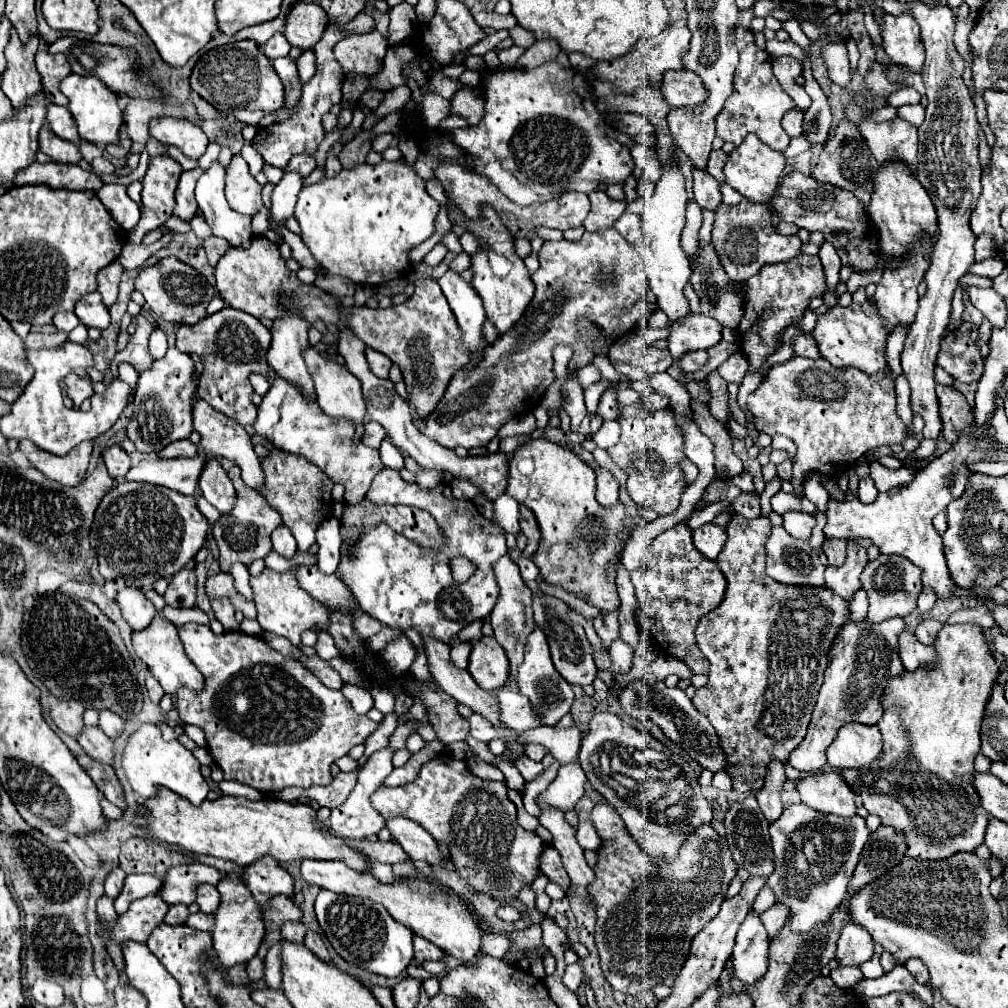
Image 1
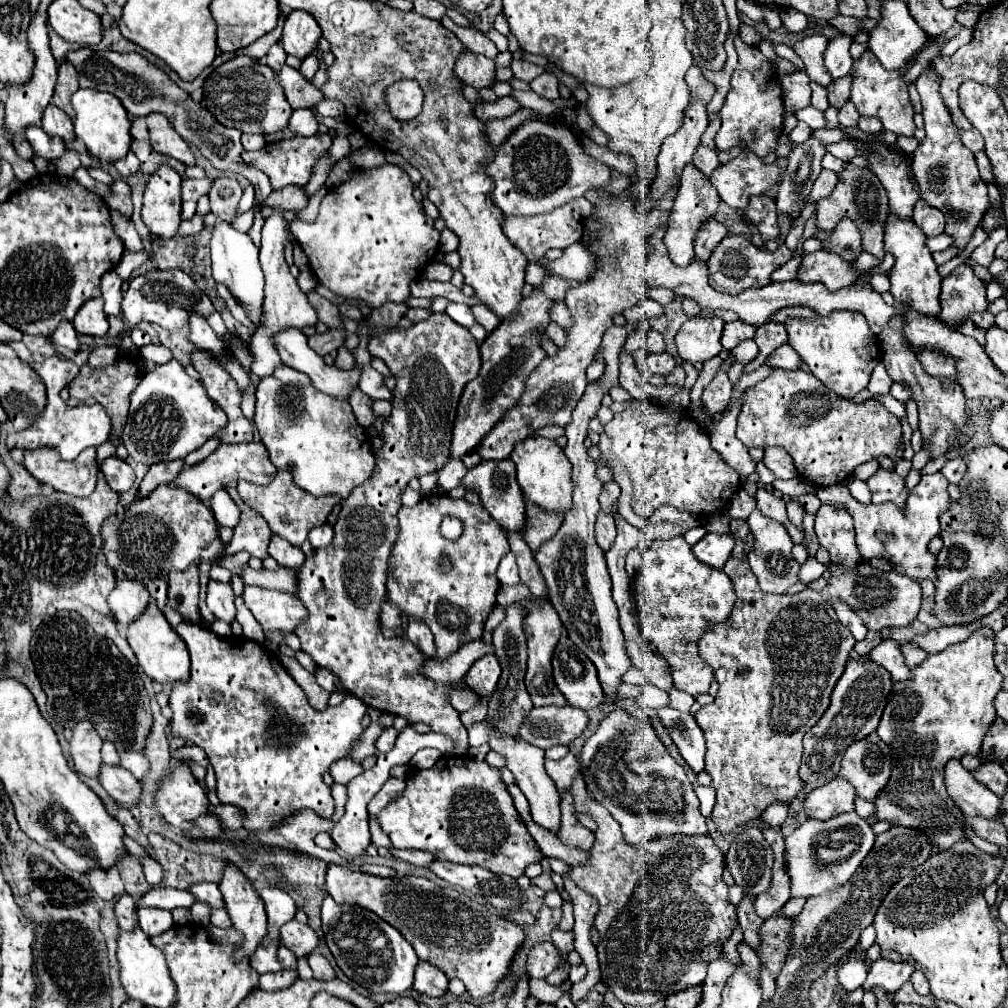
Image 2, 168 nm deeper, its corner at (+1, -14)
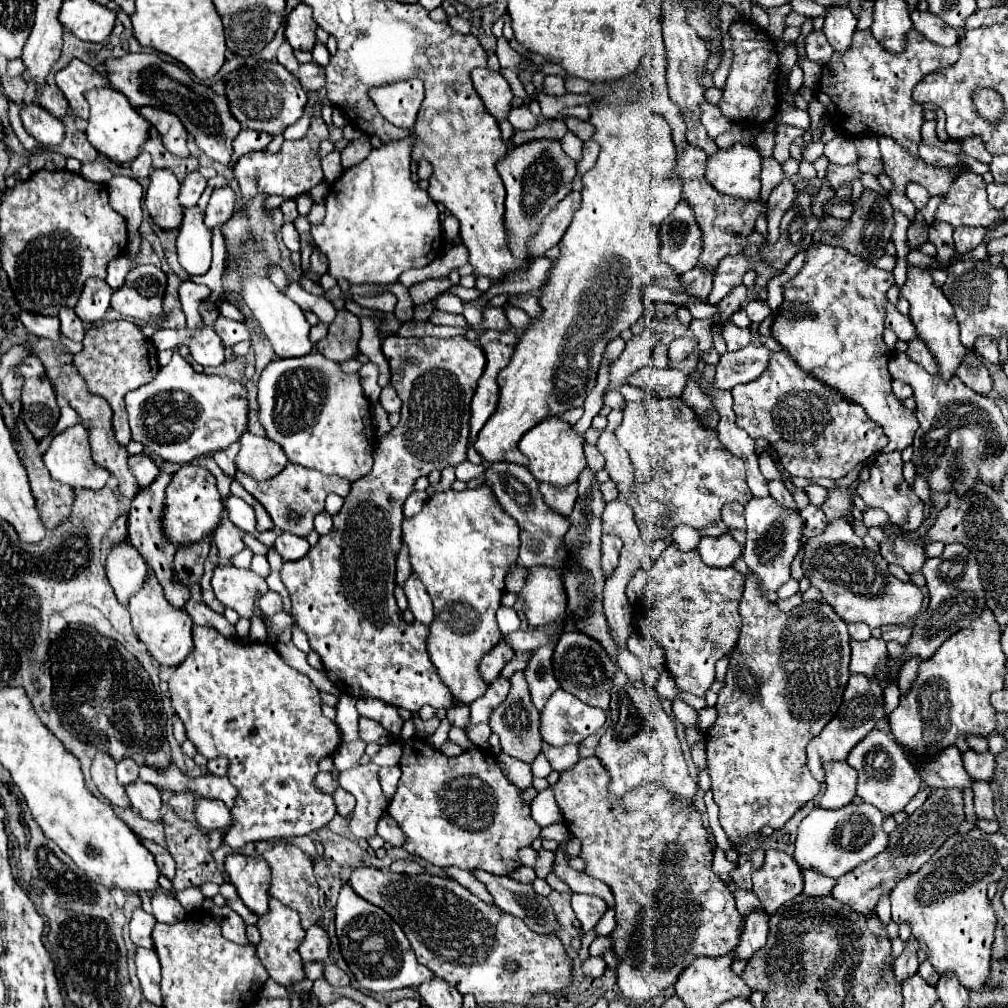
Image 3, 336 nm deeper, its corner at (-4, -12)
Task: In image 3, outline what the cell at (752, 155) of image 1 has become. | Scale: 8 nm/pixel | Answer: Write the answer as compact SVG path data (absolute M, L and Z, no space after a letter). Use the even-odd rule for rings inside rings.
M736 143L732 149L718 149L714 157L708 157L706 179L724 195L758 199L760 163L762 157L754 147Z

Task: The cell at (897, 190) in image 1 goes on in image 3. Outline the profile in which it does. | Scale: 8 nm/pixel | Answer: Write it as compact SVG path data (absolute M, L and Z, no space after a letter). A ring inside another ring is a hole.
M912 267L908 269L908 279L900 289L900 295L910 303L910 319L918 329L918 337L930 347L930 351L938 357L940 363L940 377L952 377L958 361L964 357L964 345L958 339L958 323L954 317L954 309L950 301L944 297L942 287L934 285L932 271L926 267Z

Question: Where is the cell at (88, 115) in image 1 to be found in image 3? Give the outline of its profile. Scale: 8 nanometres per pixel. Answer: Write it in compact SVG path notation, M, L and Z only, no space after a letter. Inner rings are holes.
M110 87L90 89L84 93L84 97L90 105L86 135L88 135L88 141L92 143L92 147L114 163L120 163L120 165L130 163L140 153L140 147L144 145L144 141L148 137L150 123L146 123L144 117L128 103L126 95L110 89Z

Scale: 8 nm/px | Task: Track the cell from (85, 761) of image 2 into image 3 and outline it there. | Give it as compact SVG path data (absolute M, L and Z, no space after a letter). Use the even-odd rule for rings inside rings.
M98 751L94 755L92 767L90 767L90 775L92 775L92 781L98 787L98 791L112 805L130 807L130 801L126 797L126 791L124 791L124 787L116 779L116 761L106 751Z

